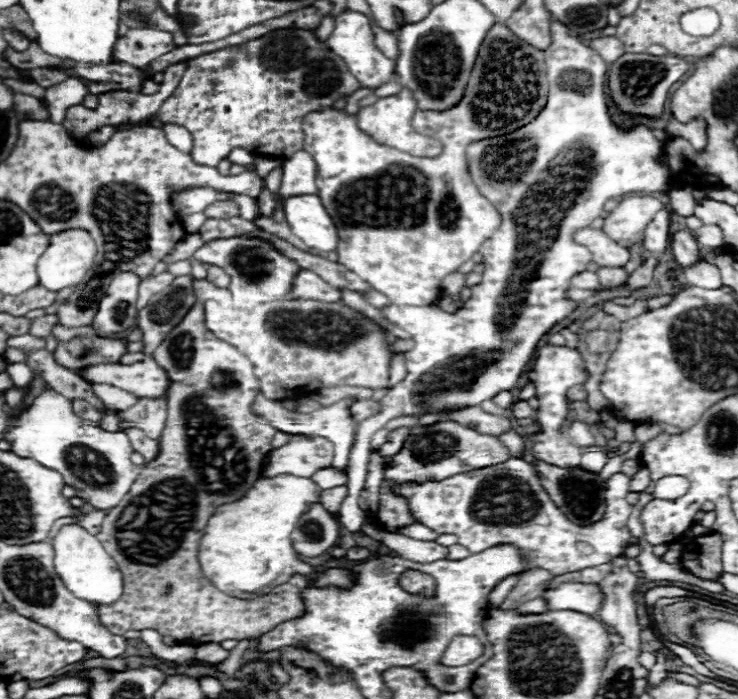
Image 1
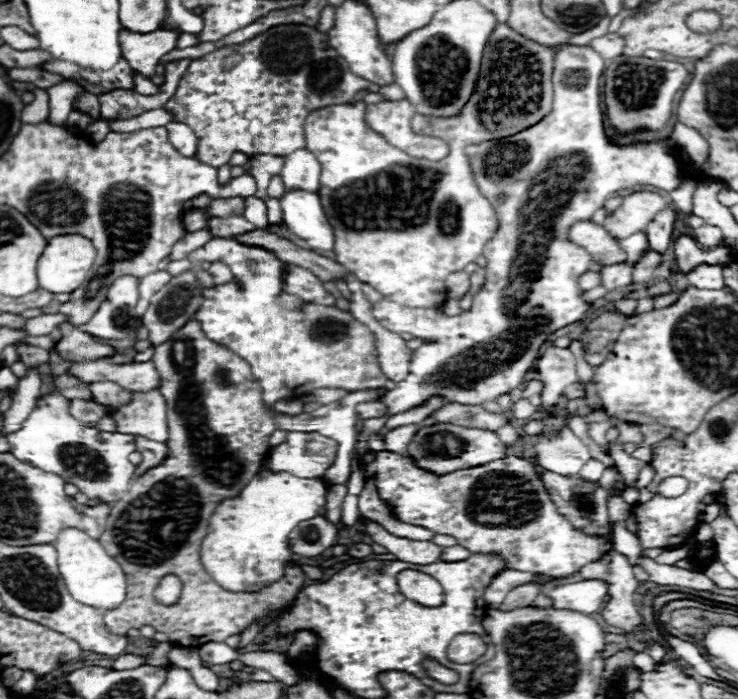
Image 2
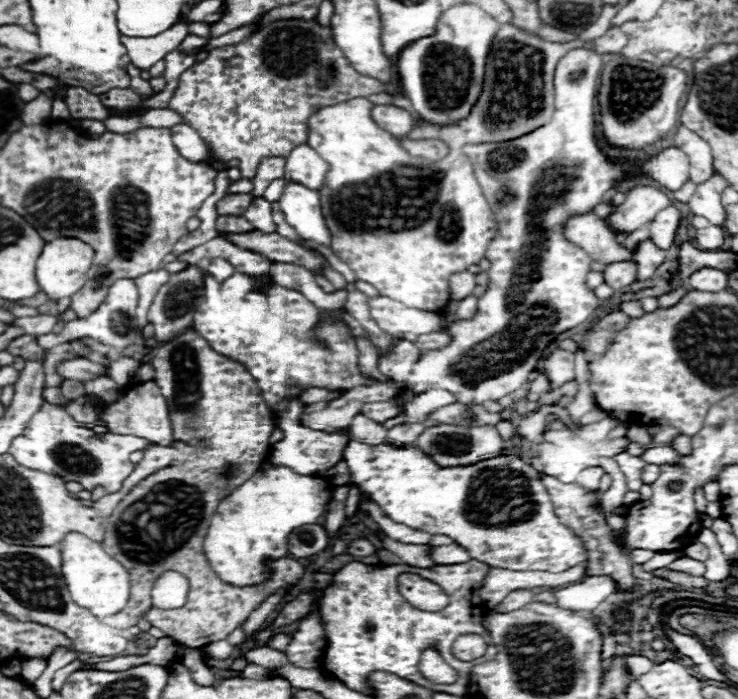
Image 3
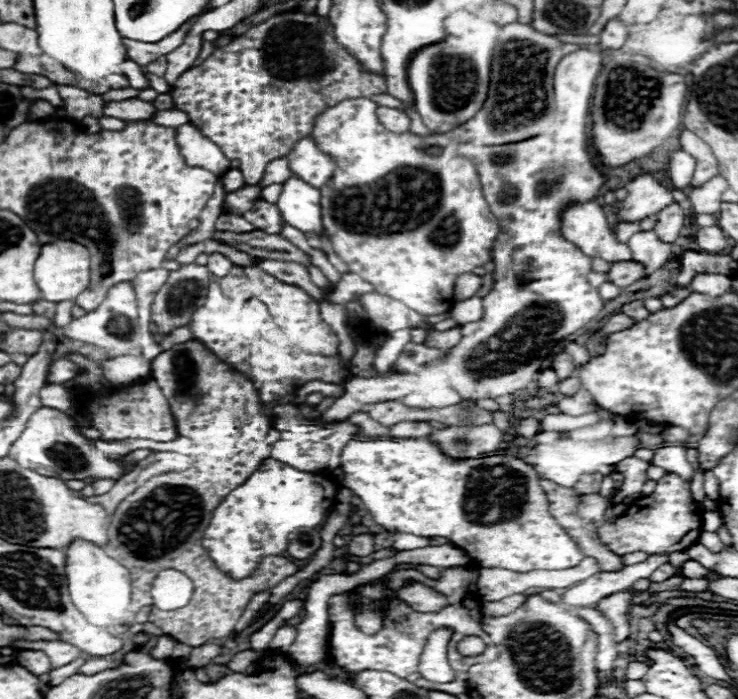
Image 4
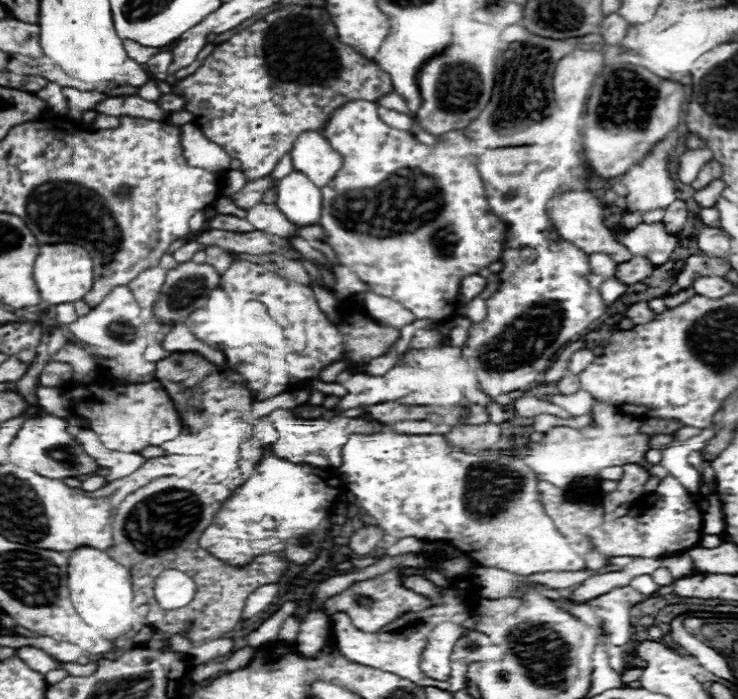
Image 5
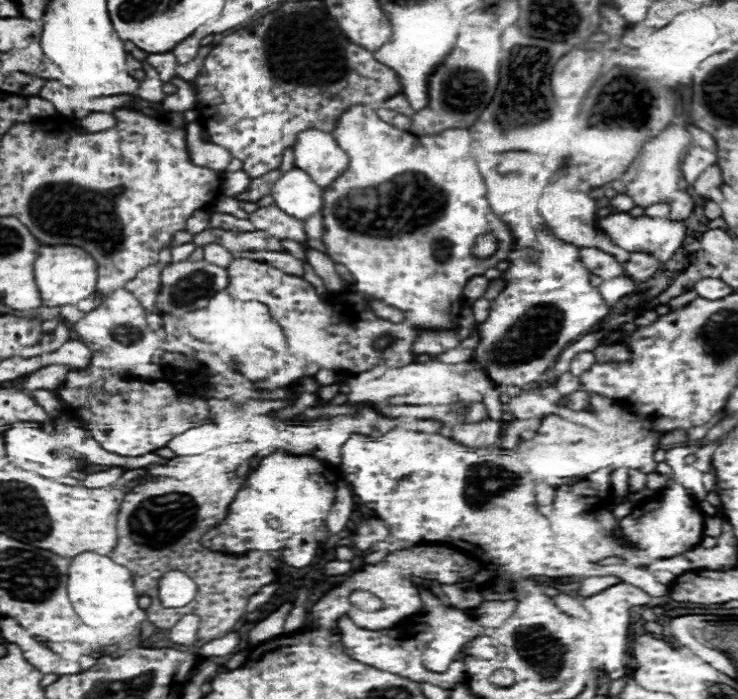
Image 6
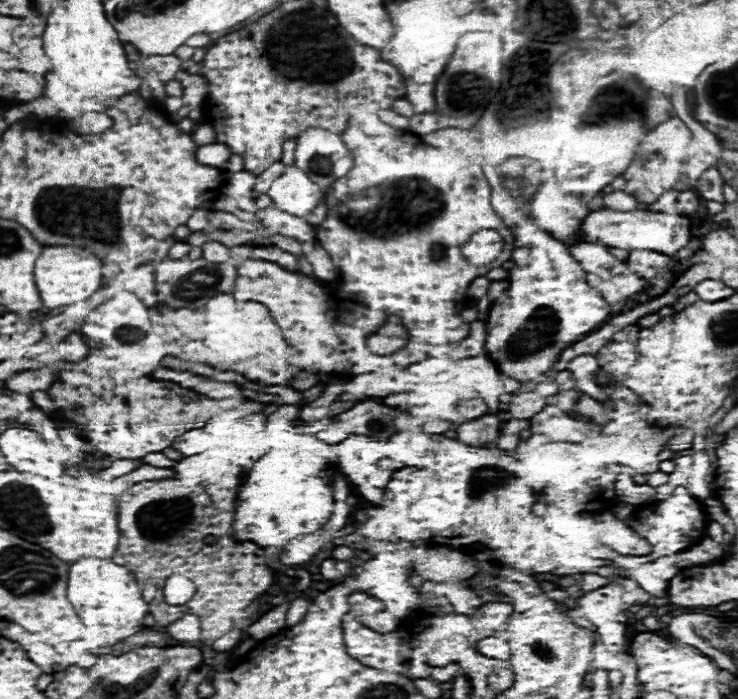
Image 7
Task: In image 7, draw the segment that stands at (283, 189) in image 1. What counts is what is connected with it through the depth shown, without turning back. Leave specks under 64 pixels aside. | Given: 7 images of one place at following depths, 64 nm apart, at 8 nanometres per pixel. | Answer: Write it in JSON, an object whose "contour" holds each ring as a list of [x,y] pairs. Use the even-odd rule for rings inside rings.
{"contour":[[[310,128],[296,138],[294,164],[310,174],[316,184],[328,188],[350,172],[352,154],[340,134],[332,134],[324,128]]]}

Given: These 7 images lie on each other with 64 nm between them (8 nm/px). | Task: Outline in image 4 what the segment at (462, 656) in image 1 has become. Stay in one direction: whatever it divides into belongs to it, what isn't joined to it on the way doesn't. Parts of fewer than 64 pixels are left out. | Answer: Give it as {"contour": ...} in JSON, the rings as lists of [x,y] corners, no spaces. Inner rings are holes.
{"contour":[[[474,636],[464,638],[462,642],[458,642],[458,650],[460,650],[462,654],[466,654],[466,656],[470,656],[470,654],[472,654],[472,656],[482,654],[484,648],[486,648],[486,644],[484,644],[480,638],[474,638]]]}

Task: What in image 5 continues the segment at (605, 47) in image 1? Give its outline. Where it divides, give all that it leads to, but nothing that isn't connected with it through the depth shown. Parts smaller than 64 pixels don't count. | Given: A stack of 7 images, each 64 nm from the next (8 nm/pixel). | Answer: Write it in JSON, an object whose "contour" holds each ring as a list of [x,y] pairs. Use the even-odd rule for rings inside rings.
{"contour":[[[608,14],[602,24],[600,24],[600,34],[604,38],[604,44],[620,44],[622,38],[626,36],[628,30],[628,22],[620,16],[620,14]]]}

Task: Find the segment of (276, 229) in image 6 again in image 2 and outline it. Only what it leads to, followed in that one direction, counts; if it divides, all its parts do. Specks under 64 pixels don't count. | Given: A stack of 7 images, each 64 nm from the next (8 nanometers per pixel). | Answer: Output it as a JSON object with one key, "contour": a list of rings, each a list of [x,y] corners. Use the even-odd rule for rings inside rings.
{"contour":[[[256,196],[246,198],[246,208],[244,208],[242,216],[260,230],[268,230],[268,226],[270,226],[268,214],[266,214],[266,204],[264,204],[264,200],[260,200]]]}

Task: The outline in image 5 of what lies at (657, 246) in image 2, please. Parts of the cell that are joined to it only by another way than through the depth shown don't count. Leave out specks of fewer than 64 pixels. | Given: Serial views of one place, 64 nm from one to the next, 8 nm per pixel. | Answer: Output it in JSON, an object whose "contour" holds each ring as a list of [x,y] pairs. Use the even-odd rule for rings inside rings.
{"contour":[[[674,200],[668,208],[666,208],[666,214],[664,214],[664,224],[668,228],[668,232],[680,232],[684,222],[688,218],[688,208],[686,208],[686,202],[684,200]]]}

